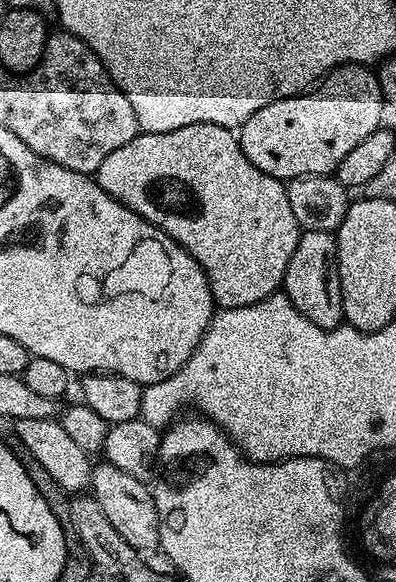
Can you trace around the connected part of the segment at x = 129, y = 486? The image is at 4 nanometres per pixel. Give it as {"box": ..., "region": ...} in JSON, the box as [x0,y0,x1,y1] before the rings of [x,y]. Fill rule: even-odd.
{"box":[91,460,161,556],"region":[[[106,460],[99,461],[91,470],[91,494],[96,498],[99,508],[103,508],[107,520],[131,544],[138,555],[145,556],[148,550],[156,551],[161,545],[159,540],[159,512],[155,508],[153,490],[147,483],[137,480],[128,472],[123,472],[115,464]]]}

